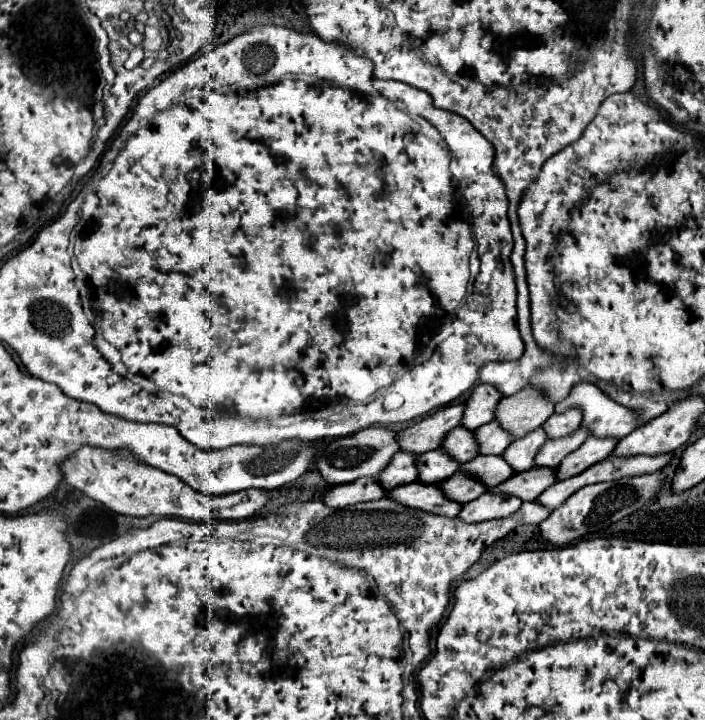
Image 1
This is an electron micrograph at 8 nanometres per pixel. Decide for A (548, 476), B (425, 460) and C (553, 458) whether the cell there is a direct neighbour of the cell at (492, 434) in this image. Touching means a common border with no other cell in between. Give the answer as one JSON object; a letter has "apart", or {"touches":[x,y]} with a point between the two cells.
{"A":"apart","B":"apart","C":"apart"}

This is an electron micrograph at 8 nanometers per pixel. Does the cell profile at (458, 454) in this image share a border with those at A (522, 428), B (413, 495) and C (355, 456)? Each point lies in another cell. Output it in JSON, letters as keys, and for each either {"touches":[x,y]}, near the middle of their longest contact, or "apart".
{"A":"apart","B":"apart","C":"apart"}

